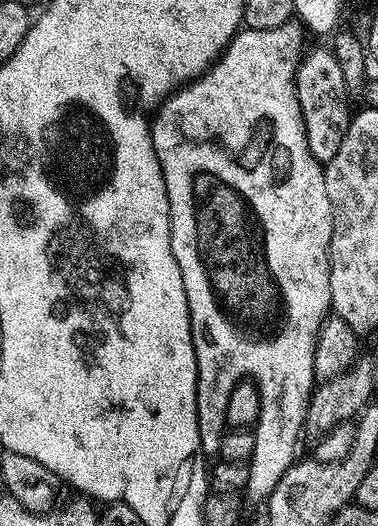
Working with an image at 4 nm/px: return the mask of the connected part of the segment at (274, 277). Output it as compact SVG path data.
M293 21L278 29L269 31L249 31L241 29L224 49L224 54L200 76L172 92L154 112L150 123L150 138L154 145L156 161L164 174L164 193L170 205L170 241L174 261L182 269L182 285L186 289L188 316L192 326L192 344L196 350L196 412L198 413L198 437L200 450L205 456L219 456L220 442L226 430L226 405L234 385L242 379L251 379L260 386L262 409L255 424L256 440L254 453L248 463L250 481L246 495L252 499L267 500L272 494L274 485L282 481L286 469L297 462L296 438L304 431L304 419L308 415L308 400L314 390L314 345L320 332L320 326L330 314L332 298L330 297L330 237L332 236L332 206L326 194L326 177L324 167L310 153L306 145L304 122L300 116L300 106L296 96L296 70L302 58L306 31L299 22Z

